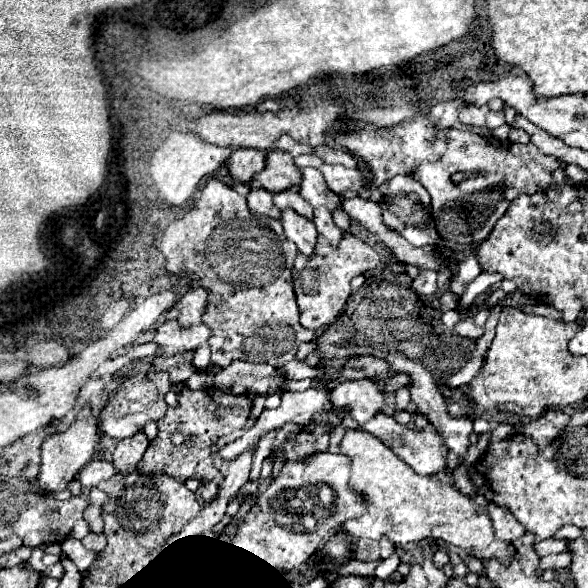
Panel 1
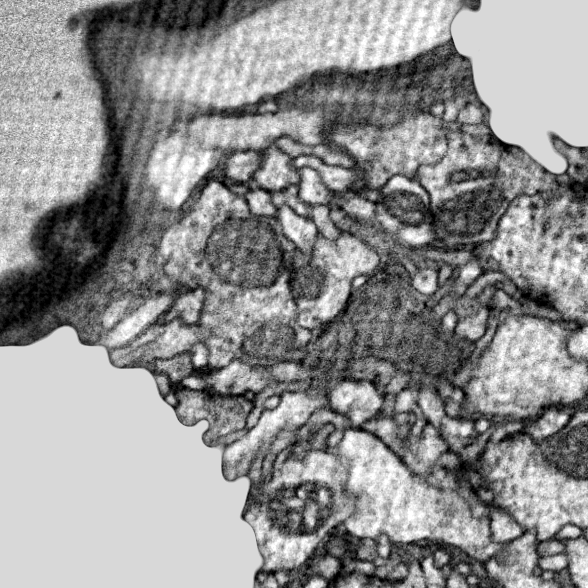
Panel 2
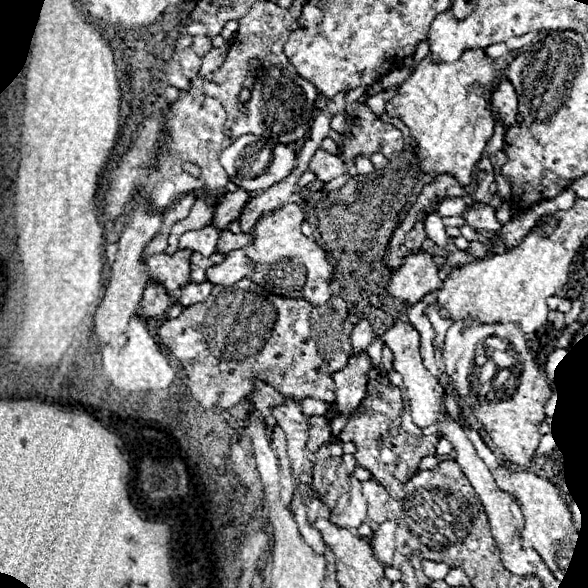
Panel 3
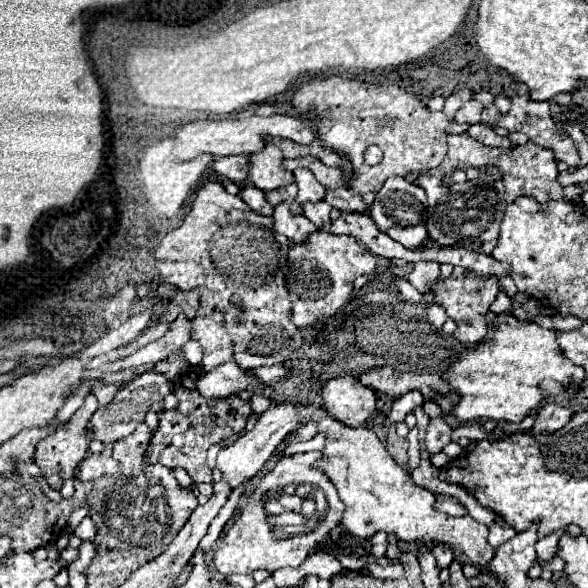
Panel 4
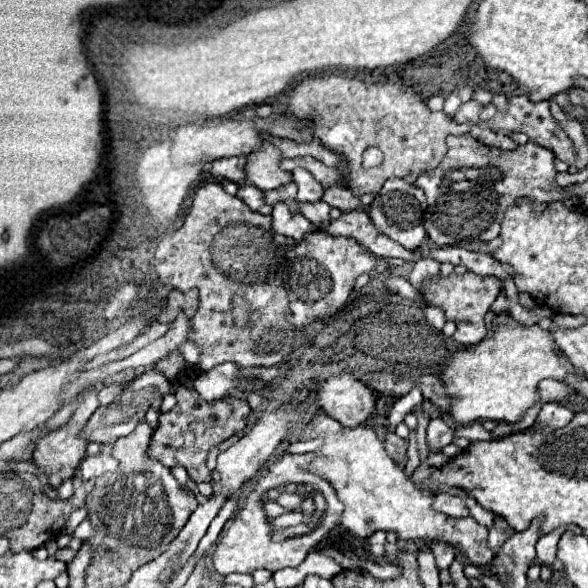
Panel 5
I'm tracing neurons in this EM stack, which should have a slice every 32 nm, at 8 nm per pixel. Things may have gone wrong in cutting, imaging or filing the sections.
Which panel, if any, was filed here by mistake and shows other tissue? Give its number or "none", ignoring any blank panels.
none

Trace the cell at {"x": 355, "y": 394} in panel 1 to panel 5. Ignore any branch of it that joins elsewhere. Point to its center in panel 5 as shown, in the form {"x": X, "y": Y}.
{"x": 343, "y": 398}

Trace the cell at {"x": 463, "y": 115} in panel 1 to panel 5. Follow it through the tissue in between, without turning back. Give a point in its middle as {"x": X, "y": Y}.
{"x": 470, "y": 111}

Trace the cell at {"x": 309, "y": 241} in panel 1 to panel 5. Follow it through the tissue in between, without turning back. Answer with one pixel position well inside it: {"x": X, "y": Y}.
{"x": 284, "y": 223}

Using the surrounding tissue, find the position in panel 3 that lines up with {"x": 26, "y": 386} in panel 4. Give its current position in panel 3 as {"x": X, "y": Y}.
{"x": 282, "y": 577}

